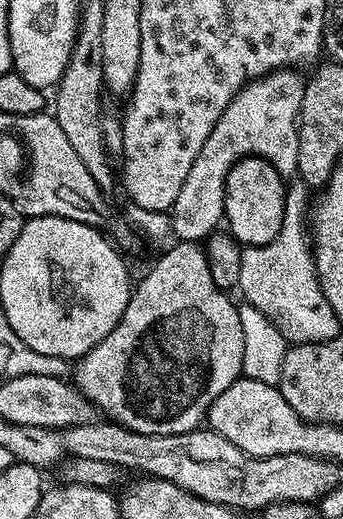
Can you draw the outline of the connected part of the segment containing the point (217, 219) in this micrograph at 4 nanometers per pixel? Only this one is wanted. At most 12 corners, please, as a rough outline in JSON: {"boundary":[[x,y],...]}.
{"boundary":[[251,79],[223,109],[169,215],[181,241],[222,226],[225,175],[297,175],[305,79]]}

